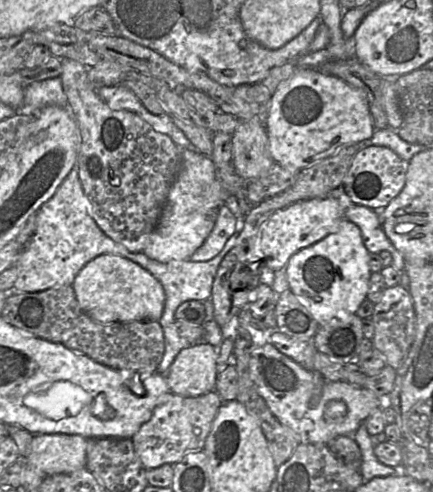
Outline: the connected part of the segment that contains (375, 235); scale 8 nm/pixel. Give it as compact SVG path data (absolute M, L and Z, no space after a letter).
M351 204L346 208L344 218L359 227L363 243L370 253L390 252L391 266L401 275L399 284L409 291L410 278L405 270L406 260L387 237L382 226L381 213L364 205Z

